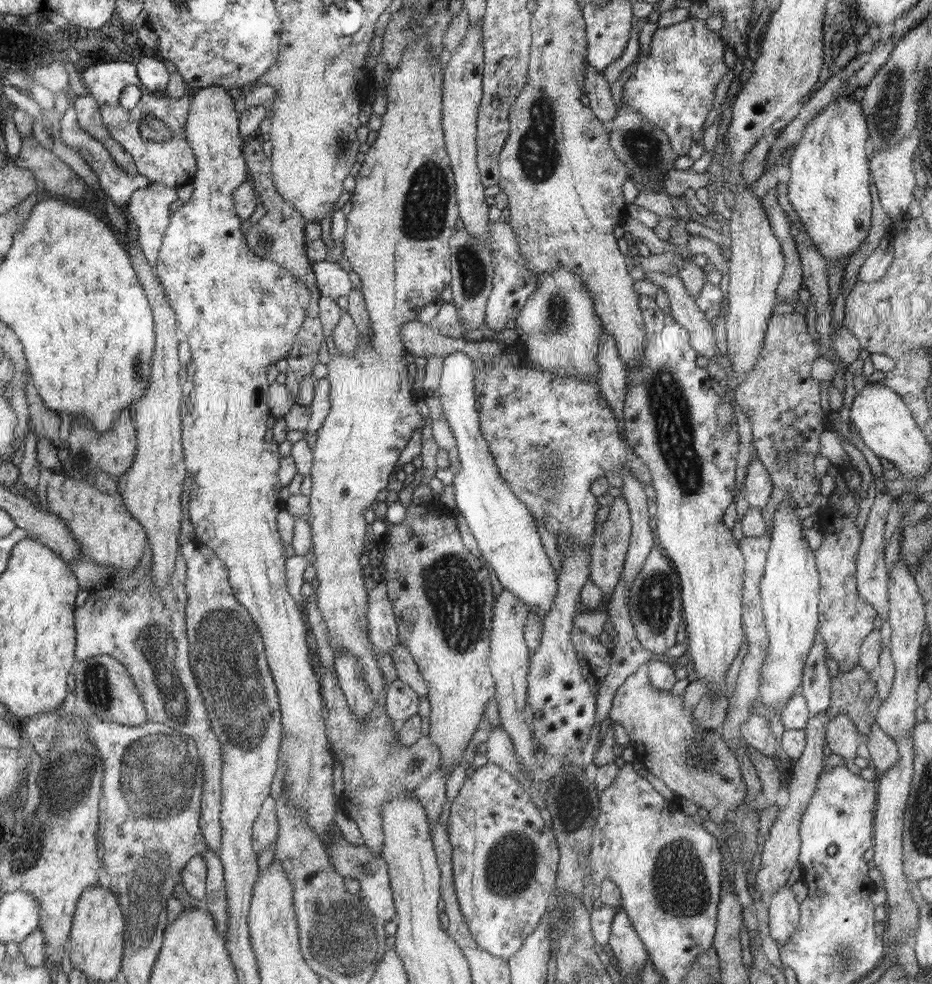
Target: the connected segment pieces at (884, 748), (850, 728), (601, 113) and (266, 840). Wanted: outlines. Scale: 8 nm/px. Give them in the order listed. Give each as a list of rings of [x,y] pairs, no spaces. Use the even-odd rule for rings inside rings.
[[[876,721],[871,725],[866,744],[870,753],[870,766],[873,766],[878,774],[888,771],[898,763],[900,754],[897,743]]]
[[[838,714],[825,728],[826,751],[844,757],[848,761],[856,758],[859,730],[848,714]]]
[[[586,60],[586,78],[584,78],[584,94],[588,98],[588,108],[602,123],[612,120],[617,113],[616,102],[610,93],[610,83],[603,73],[596,72]]]
[[[272,796],[264,800],[262,810],[253,824],[254,842],[252,842],[252,848],[256,852],[262,852],[278,838],[278,815],[274,811],[274,802],[276,799]]]

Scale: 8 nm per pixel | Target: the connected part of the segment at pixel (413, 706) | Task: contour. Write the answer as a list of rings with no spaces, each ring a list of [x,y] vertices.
[[[397,679],[389,685],[386,692],[385,711],[392,721],[403,723],[418,713],[419,702],[418,693]]]

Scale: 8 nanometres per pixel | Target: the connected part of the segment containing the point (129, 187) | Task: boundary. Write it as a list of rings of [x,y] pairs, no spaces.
[[[73,90],[68,92],[68,98],[70,104],[66,108],[66,112],[58,121],[58,126],[60,126],[60,138],[66,146],[76,150],[80,157],[85,161],[87,166],[92,170],[92,173],[97,177],[99,186],[104,189],[104,192],[112,201],[117,208],[124,210],[124,207],[130,201],[132,194],[137,192],[139,189],[144,189],[148,187],[150,180],[141,176],[139,173],[135,176],[127,174],[117,163],[112,159],[112,155],[108,152],[108,149],[100,142],[95,136],[92,136],[89,132],[86,132],[79,124],[75,111],[75,98],[76,93]]]

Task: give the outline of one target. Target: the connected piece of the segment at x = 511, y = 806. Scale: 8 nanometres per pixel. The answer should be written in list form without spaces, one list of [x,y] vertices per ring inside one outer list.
[[[488,761],[486,765],[478,767],[472,776],[466,777],[464,786],[460,788],[460,793],[454,798],[450,806],[450,815],[448,818],[448,831],[450,831],[450,841],[452,846],[456,846],[456,888],[460,890],[460,906],[464,906],[464,917],[467,919],[468,927],[474,935],[476,942],[488,953],[496,955],[503,959],[510,959],[523,948],[524,941],[528,936],[538,928],[540,920],[546,908],[548,908],[548,900],[556,888],[556,864],[558,864],[559,844],[554,840],[554,834],[550,834],[550,828],[544,824],[544,820],[540,818],[540,810],[532,804],[530,800],[532,796],[514,780],[514,776],[510,775],[498,763]]]

